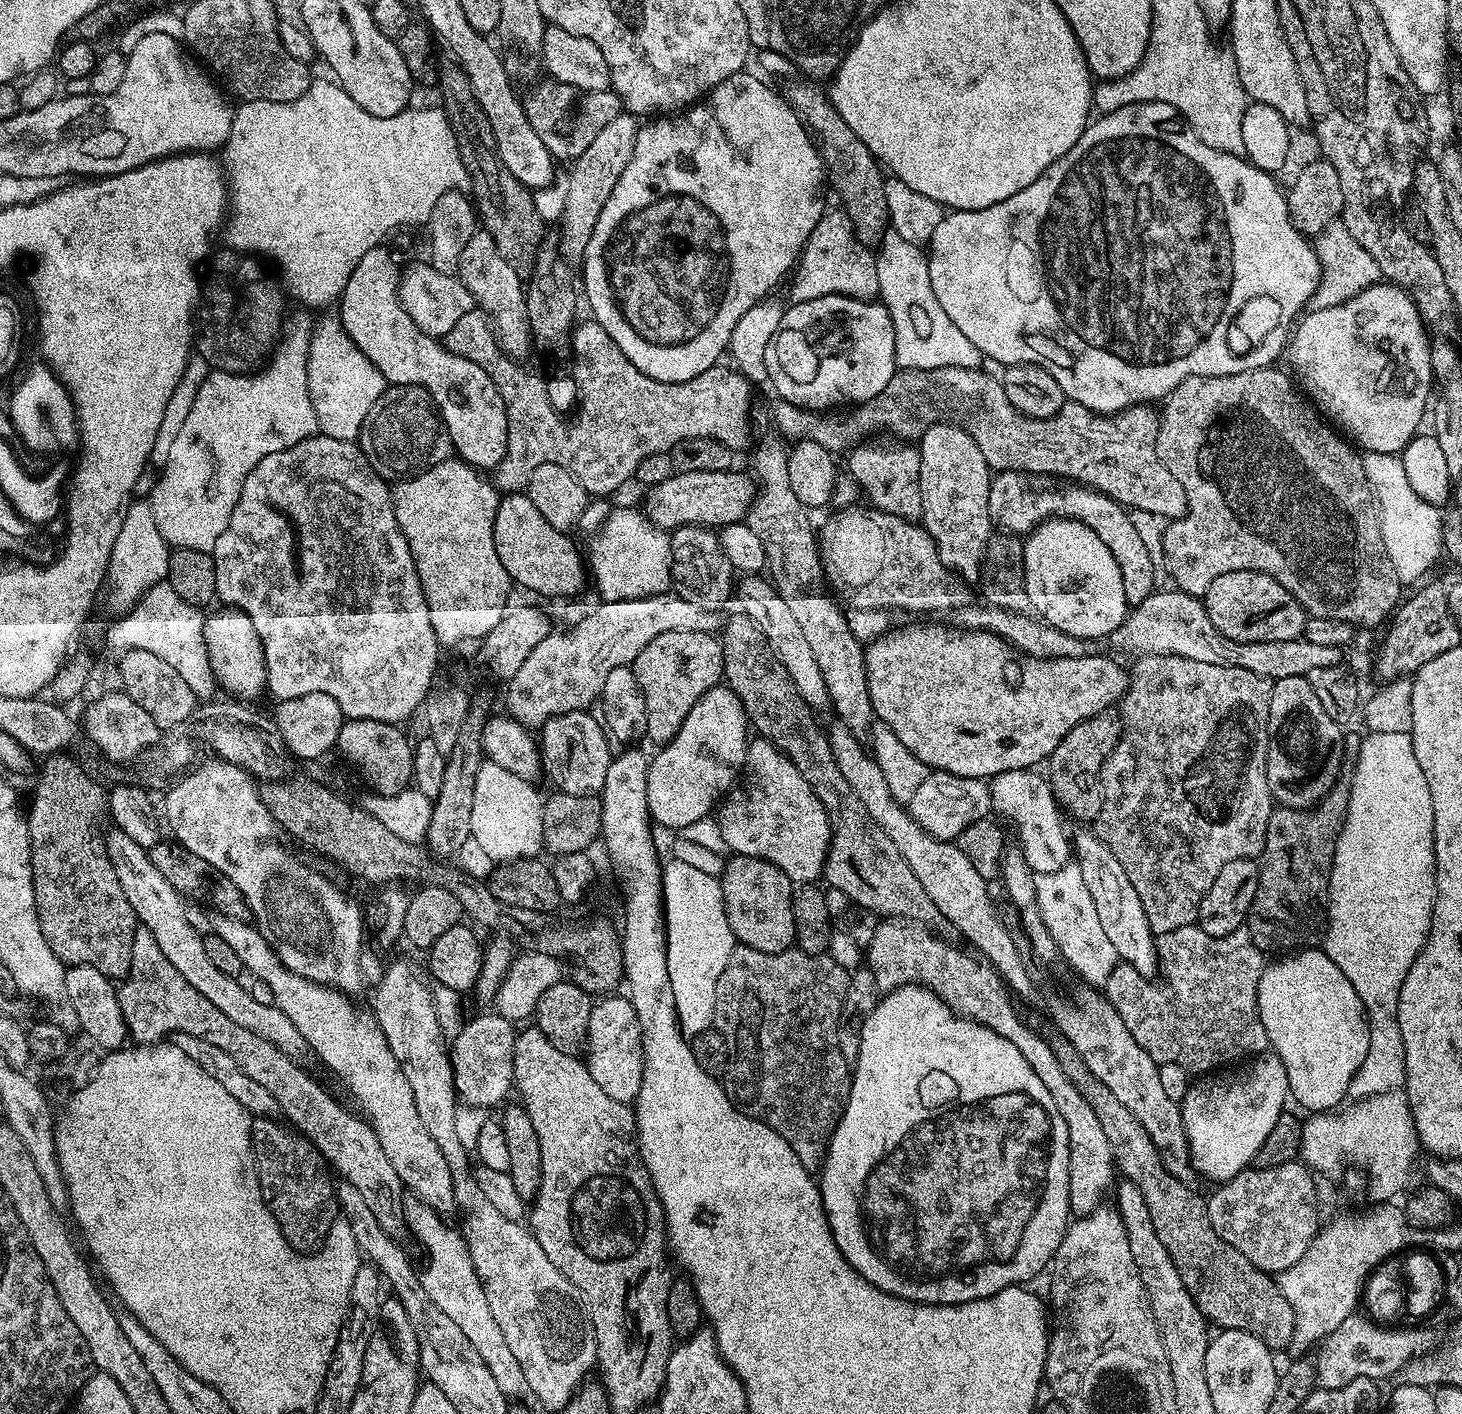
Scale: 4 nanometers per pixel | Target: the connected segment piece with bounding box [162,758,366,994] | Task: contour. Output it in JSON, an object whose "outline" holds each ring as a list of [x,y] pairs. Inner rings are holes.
{"outline":[[[212,758],[209,764],[201,763],[187,774],[181,775],[172,784],[168,797],[162,804],[162,812],[168,815],[168,824],[172,827],[175,843],[189,857],[197,856],[204,864],[209,864],[216,872],[221,872],[223,879],[238,888],[243,907],[252,911],[254,927],[262,934],[265,942],[272,947],[285,966],[294,974],[312,980],[321,986],[336,989],[337,992],[353,994],[362,985],[359,958],[362,953],[360,942],[364,938],[366,920],[362,908],[347,896],[340,888],[335,888],[330,881],[318,873],[308,872],[300,860],[292,857],[288,848],[283,848],[275,840],[278,825],[276,819],[266,810],[260,797],[257,781],[243,768],[227,761]],[[288,872],[296,880],[304,880],[304,888],[291,888],[284,879]]]}

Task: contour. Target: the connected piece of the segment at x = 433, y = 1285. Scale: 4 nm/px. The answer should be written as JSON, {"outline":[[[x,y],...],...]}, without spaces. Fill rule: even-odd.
{"outline":[[[408,1198],[403,1201],[403,1211],[407,1231],[412,1231],[420,1239],[421,1246],[428,1251],[428,1265],[425,1266],[424,1272],[422,1268],[419,1278],[431,1302],[458,1326],[458,1330],[462,1330],[462,1334],[470,1338],[499,1337],[500,1331],[490,1314],[484,1287],[480,1285],[480,1279],[463,1239],[459,1235],[452,1236],[451,1230],[440,1221],[443,1219],[429,1204]]]}

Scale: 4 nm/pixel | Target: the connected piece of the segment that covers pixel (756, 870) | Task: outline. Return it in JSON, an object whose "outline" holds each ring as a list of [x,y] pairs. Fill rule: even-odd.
{"outline":[[[733,855],[718,877],[730,930],[745,948],[766,954],[787,952],[795,945],[792,880],[770,862],[753,856]]]}

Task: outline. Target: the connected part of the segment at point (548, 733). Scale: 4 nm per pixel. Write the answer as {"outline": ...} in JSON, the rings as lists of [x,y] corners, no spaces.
{"outline":[[[570,711],[544,721],[540,731],[540,749],[547,775],[559,791],[581,796],[602,792],[612,757],[609,737],[601,721],[589,711]]]}

